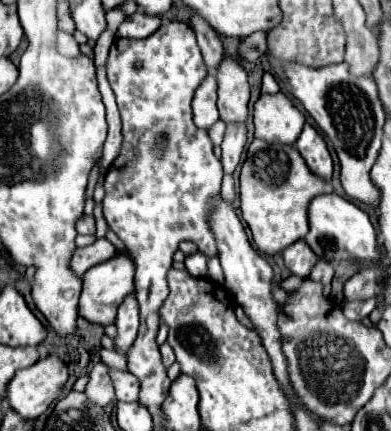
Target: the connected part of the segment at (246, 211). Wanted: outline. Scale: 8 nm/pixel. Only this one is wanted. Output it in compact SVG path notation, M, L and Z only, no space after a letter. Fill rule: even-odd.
M253 140L247 158L241 166L239 176L239 202L241 216L247 222L253 242L261 254L273 256L283 252L293 242L301 240L307 230L307 206L319 194L333 192L331 184L313 176L305 160L293 146L269 144L263 140Z

